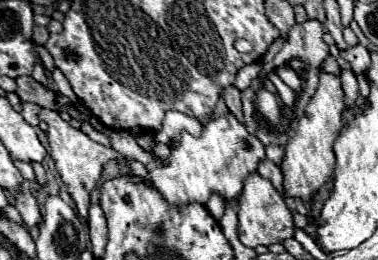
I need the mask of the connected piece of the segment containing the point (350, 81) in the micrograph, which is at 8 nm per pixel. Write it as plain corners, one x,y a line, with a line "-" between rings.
342,69
340,79
342,79
342,89
346,93
346,107
352,107
358,99
358,81
350,69

